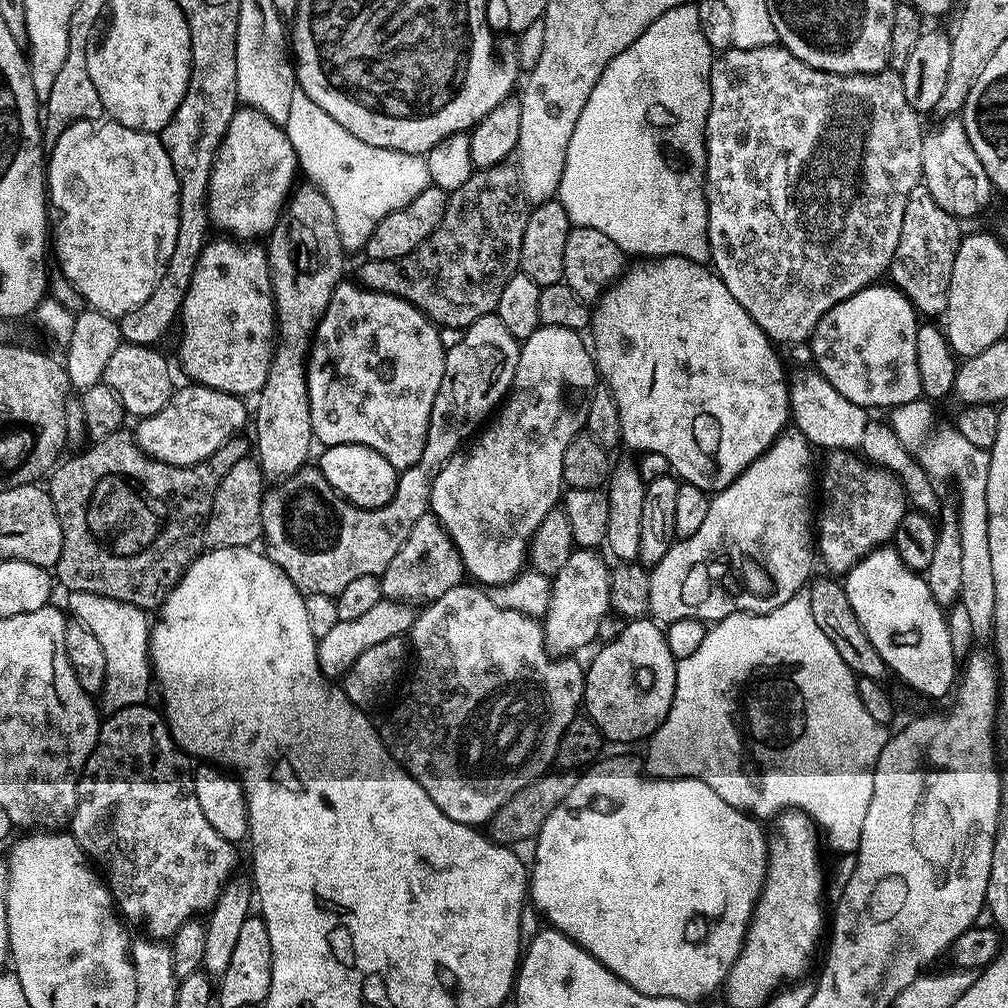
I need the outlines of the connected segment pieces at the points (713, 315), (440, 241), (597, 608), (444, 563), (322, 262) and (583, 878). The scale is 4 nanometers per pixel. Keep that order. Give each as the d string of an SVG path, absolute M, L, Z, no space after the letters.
M661 256L641 259L631 268L632 265L601 292L598 303L590 312L590 351L596 362L599 379L616 403L623 447L633 448L633 453L636 454L662 454L669 469L683 483L698 486L709 494L721 492L723 488L730 486L730 482L734 482L734 478L746 471L750 462L757 460L776 441L789 423L789 377L784 374L784 366L776 354L777 347L760 329L758 322L754 322L754 318L750 318L750 314L746 314L746 310L738 306L738 298L734 298L734 294L726 290L726 286L708 264L690 262L681 256Z
M505 162L473 171L472 176L466 178L462 186L458 186L458 190L450 193L442 222L438 222L434 234L430 234L422 246L410 250L410 254L400 260L365 259L360 268L359 283L376 292L394 294L410 302L441 329L469 328L478 322L478 318L495 313L506 282L510 282L510 278L516 275L522 254L522 234L526 234L529 211L530 205L520 188L515 163Z
M576 548L566 566L551 577L552 593L549 608L543 614L544 642L553 654L576 654L583 644L600 636L600 623L610 612L610 564L600 557L599 551Z
M426 511L418 522L414 522L414 530L410 530L406 542L402 542L402 550L390 558L390 566L386 566L380 577L380 591L389 600L431 602L446 594L446 590L461 584L465 576L460 551L454 546L450 534L437 516Z
M304 182L293 191L288 197L288 203L284 206L284 212L280 215L280 221L276 223L270 235L266 240L266 251L268 253L268 277L272 280L272 303L274 305L274 323L276 326L276 351L273 352L271 361L268 365L268 373L266 374L266 382L262 386L262 390L255 397L254 403L254 424L256 420L256 444L254 440L254 456L259 460L260 468L264 471L265 477L271 478L273 481L279 482L295 472L298 468L303 468L309 463L308 451L314 445L314 437L312 427L310 426L310 398L308 397L308 354L312 346L312 337L316 335L316 327L318 322L323 318L326 306L330 306L330 298L334 294L334 290L345 279L344 276L344 259L346 253L342 242L338 238L338 224L334 222L334 210L330 210L330 202L326 202L326 194L322 194L319 188L311 182Z
M612 756L609 760L600 758L595 761L587 770L581 771L576 777L574 786L567 794L559 800L550 810L550 816L546 818L546 822L542 822L542 830L534 837L534 845L536 844L536 857L533 858L532 864L530 860L530 900L540 913L541 917L551 927L557 928L559 932L565 932L576 944L580 944L590 953L598 962L602 962L602 966L609 968L619 980L624 980L634 990L638 990L642 994L650 994L651 996L665 996L666 998L678 998L695 1002L703 996L708 996L712 991L719 989L723 985L727 975L728 968L736 960L736 956L740 952L740 946L744 943L744 934L748 930L748 919L752 916L752 909L755 908L758 899L758 886L764 882L764 871L768 865L768 841L766 832L755 824L753 817L749 813L730 806L730 802L726 802L726 798L721 798L719 794L714 794L714 790L710 790L710 786L706 786L706 782L701 780L691 780L689 776L679 778L649 778L645 769L636 760L631 760L628 756Z

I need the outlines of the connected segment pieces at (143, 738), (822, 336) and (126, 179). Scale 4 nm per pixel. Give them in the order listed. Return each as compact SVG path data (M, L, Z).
M147 703L135 704L103 717L94 750L80 771L70 831L81 850L106 874L119 915L144 924L151 939L164 942L200 914L196 912L207 913L215 904L220 891L237 871L237 845L222 838L202 818L194 795L193 765L188 765L189 757L176 744L163 715L148 707Z
M877 282L868 285L866 292L846 298L822 314L810 337L811 363L843 398L867 410L891 410L922 396L918 382L917 325L900 321L894 305L872 297L889 296L899 301L902 296L899 288L888 282Z
M109 118L74 122L69 128L62 130L58 142L47 153L46 200L50 205L50 244L54 252L56 248L56 260L60 263L59 271L77 288L91 309L119 318L152 296L159 283L161 270L170 262L170 254L174 254L174 246L178 242L178 230L180 229L178 178L174 174L174 166L170 162L170 154L166 150L164 141L157 133L134 130Z

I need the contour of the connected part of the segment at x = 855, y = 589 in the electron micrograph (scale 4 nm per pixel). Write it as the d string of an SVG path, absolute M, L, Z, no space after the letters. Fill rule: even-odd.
M885 546L875 548L870 555L856 563L843 577L842 583L854 614L858 614L862 630L866 630L866 638L874 642L874 650L878 650L883 658L885 669L901 676L914 691L924 696L944 696L948 691L949 695L958 680L958 658L954 654L954 646L950 646L947 615L936 603L925 577L910 570L906 562L898 558L895 547Z

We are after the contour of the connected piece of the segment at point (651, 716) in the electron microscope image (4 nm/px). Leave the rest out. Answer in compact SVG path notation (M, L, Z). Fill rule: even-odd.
M636 618L619 629L607 641L608 644L587 665L584 673L584 699L582 708L596 723L605 741L617 740L620 744L632 744L635 740L647 741L662 726L670 706L674 702L676 689L675 656L670 654L670 646L664 637L664 628L655 619Z

